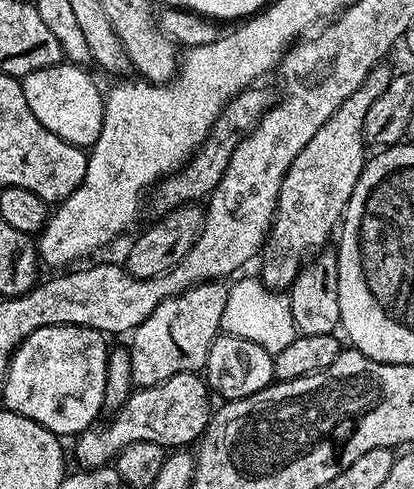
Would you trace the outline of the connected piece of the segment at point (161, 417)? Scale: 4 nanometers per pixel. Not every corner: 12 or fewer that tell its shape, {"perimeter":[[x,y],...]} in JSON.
{"perimeter":[[179,373],[133,391],[109,425],[75,438],[84,469],[130,443],[188,447],[214,412],[208,382]]}

